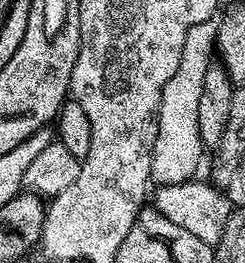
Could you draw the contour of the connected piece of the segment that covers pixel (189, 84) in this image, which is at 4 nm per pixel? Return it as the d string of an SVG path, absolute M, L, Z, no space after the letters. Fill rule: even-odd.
M219 17L206 20L202 24L194 24L190 32L186 32L186 44L182 44L182 60L178 60L178 72L166 80L166 88L162 92L160 111L158 112L158 136L154 140L152 149L152 177L153 183L169 186L182 184L197 177L196 169L200 166L200 157L205 157L206 148L198 132L198 100L202 97L202 79L216 54L216 37L218 36Z

